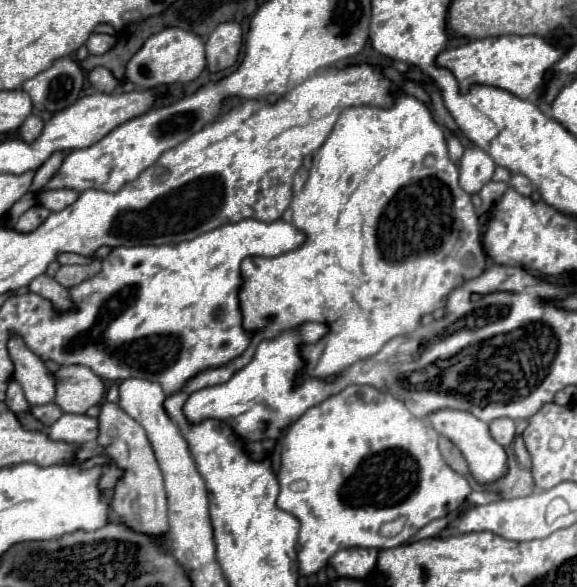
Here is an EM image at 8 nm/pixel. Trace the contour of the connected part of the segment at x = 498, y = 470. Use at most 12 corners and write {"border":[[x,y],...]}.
{"border":[[440,409],[428,421],[462,451],[476,483],[508,473],[486,421]]}

